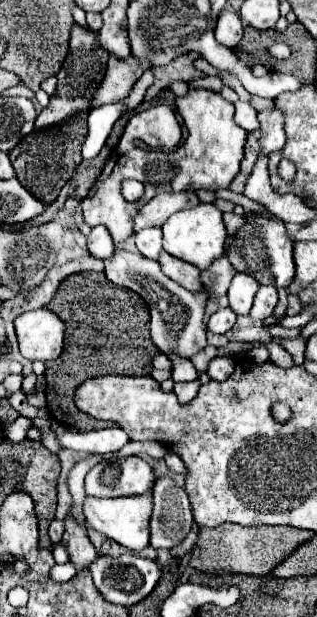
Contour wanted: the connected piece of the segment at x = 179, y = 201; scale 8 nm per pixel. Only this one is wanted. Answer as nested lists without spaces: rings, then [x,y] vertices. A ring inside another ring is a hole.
[[[193,191],[161,193],[141,207],[141,211],[135,217],[135,231],[143,227],[161,227],[173,213],[197,205],[199,205],[199,197]]]

